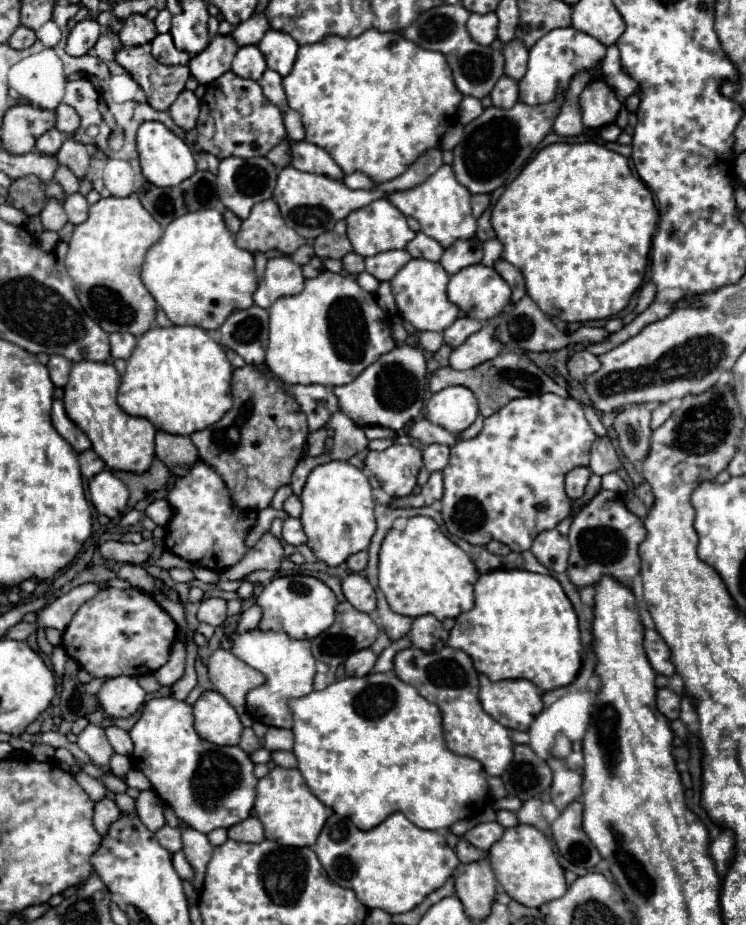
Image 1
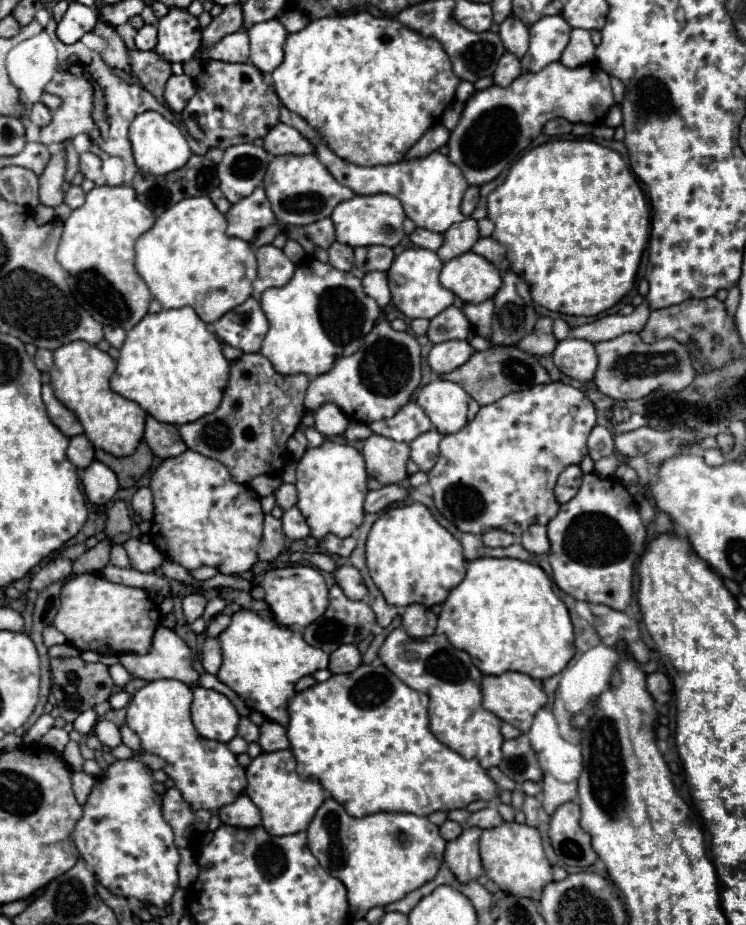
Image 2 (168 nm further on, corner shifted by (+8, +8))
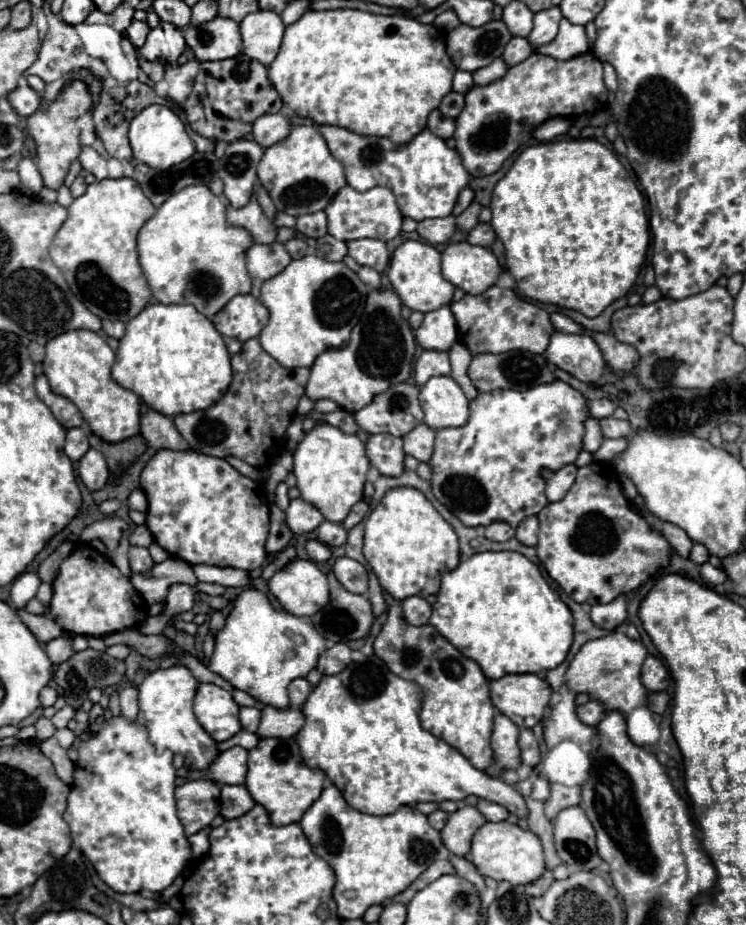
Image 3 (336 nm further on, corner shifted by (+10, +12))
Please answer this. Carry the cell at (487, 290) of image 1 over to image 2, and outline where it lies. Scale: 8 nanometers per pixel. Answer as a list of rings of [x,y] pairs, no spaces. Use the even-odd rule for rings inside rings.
[[[465,252],[443,264],[439,282],[465,304],[479,304],[493,298],[501,288],[501,274],[483,256]]]

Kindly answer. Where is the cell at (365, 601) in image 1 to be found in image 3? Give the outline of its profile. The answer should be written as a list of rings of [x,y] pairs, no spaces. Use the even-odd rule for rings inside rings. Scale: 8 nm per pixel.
[[[341,556],[333,564],[333,572],[335,572],[337,580],[345,588],[349,588],[349,592],[357,592],[357,594],[367,592],[367,570],[357,560]]]

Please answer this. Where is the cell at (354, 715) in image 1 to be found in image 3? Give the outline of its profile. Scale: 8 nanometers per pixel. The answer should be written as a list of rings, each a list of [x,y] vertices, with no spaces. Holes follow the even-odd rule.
[[[369,656],[361,664],[349,664],[341,674],[323,676],[321,682],[309,694],[303,714],[305,726],[297,734],[301,754],[309,768],[321,768],[337,788],[341,788],[349,806],[365,814],[389,814],[399,806],[415,806],[417,802],[443,802],[443,800],[463,800],[469,794],[497,802],[505,806],[517,818],[527,818],[529,810],[525,798],[501,778],[491,778],[483,770],[477,770],[445,740],[435,738],[431,732],[421,728],[419,710],[421,710],[421,688],[415,682],[403,680],[393,674],[377,656]]]

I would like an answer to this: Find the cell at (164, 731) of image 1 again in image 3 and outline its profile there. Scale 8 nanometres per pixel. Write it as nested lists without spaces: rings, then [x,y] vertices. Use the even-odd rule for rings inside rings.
[[[187,666],[159,668],[153,674],[149,674],[139,686],[139,714],[137,714],[137,722],[149,728],[149,740],[159,746],[167,746],[175,754],[183,754],[185,764],[191,766],[193,770],[207,768],[219,756],[215,748],[217,742],[201,728],[191,708],[197,686],[199,682],[195,680],[195,676]]]

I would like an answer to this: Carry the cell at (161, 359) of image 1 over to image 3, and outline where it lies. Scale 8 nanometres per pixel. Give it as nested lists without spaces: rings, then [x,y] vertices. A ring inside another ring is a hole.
[[[149,304],[127,324],[113,364],[113,380],[123,388],[133,390],[147,406],[165,416],[209,408],[227,392],[231,378],[231,356],[227,352],[225,338],[215,330],[213,322],[199,314],[191,304]]]

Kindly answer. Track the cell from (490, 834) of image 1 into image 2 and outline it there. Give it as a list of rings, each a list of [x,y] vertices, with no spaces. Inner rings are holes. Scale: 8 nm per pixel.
[[[487,806],[479,812],[473,812],[469,816],[469,820],[465,822],[465,828],[481,828],[481,830],[487,830],[487,828],[495,828],[503,824],[503,818],[499,816],[497,808],[495,806]]]

